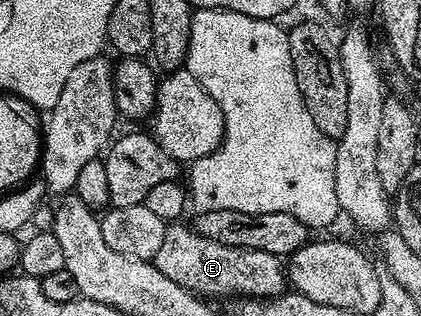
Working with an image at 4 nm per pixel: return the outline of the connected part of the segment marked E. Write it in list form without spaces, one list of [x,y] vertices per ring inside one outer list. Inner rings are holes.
[[[177,221],[168,226],[166,237],[154,260],[156,268],[170,281],[200,297],[208,295],[240,295],[250,299],[274,299],[286,291],[286,267],[281,256],[262,253],[262,249],[246,249],[234,245],[218,245],[210,237],[202,237],[191,226]]]

